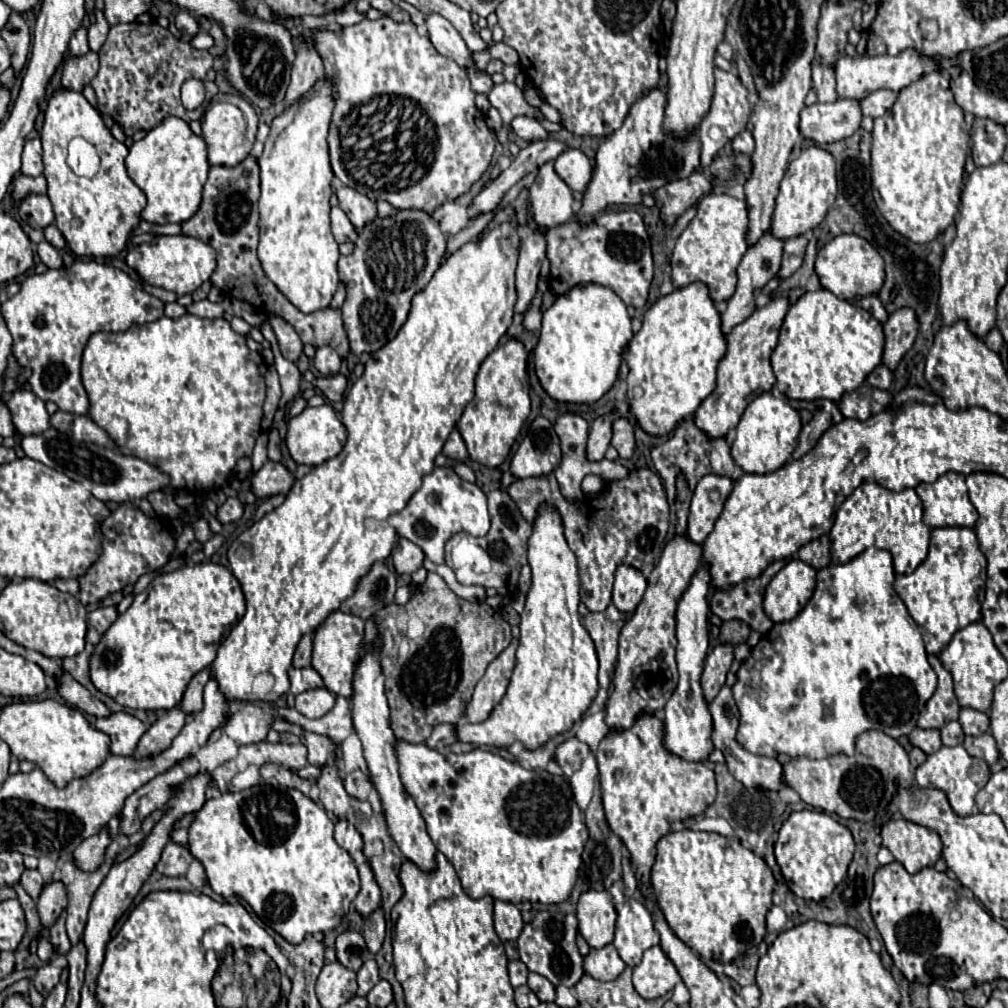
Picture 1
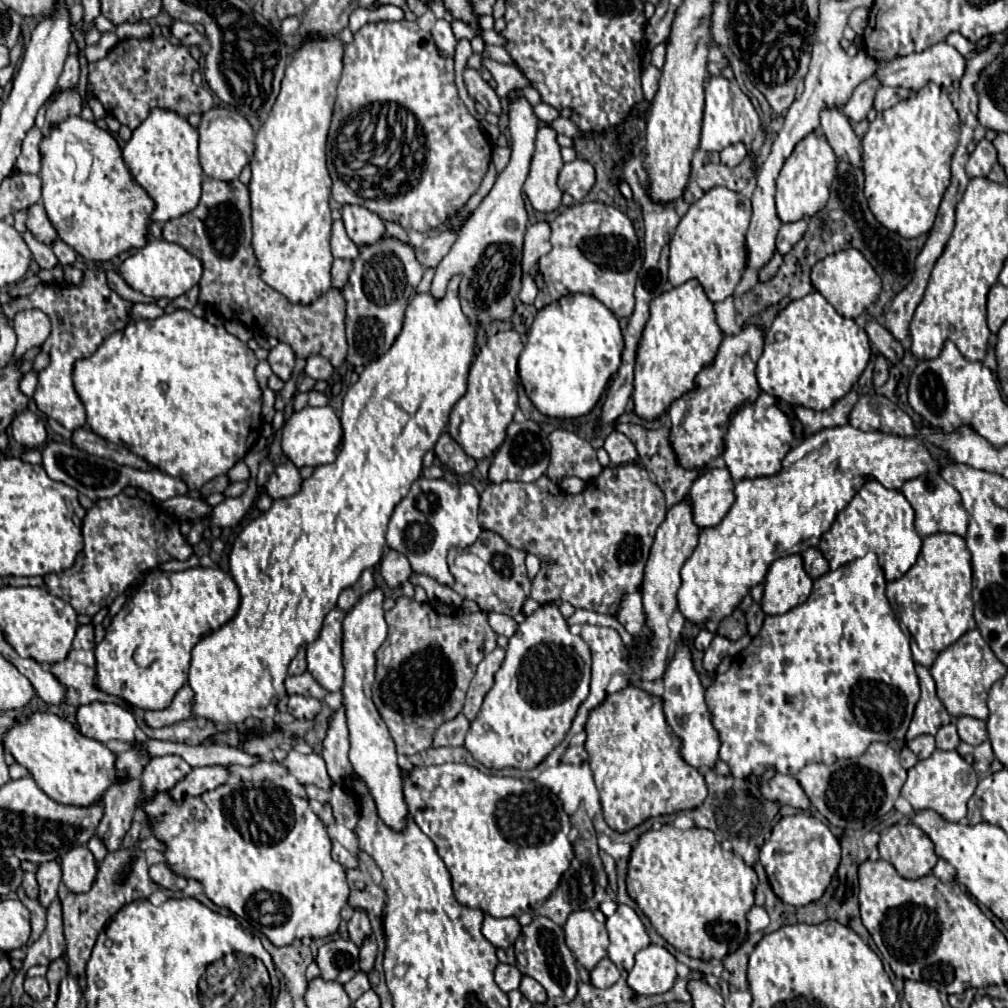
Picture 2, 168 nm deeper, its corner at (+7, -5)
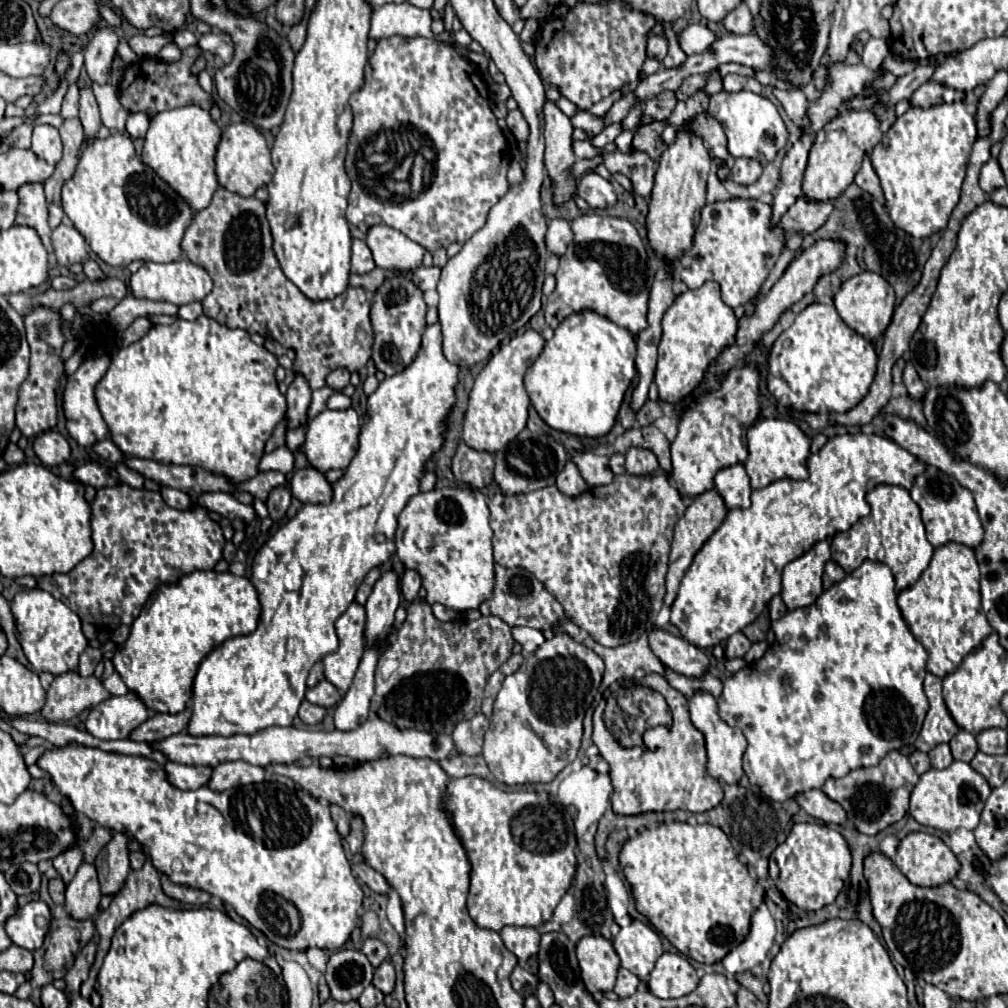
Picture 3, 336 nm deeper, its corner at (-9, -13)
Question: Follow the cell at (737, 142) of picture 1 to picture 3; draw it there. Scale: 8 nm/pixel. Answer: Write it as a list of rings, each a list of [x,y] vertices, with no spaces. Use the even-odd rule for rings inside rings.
[[[736,159],[730,177],[738,185],[752,185],[760,177],[760,173],[762,173],[762,165],[758,161],[752,161],[752,159]]]

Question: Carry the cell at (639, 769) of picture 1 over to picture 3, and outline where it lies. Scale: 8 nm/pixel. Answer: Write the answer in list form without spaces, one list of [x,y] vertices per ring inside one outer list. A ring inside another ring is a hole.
[[[658,673],[646,675],[642,679],[642,685],[662,693],[674,717],[674,727],[670,731],[666,729],[646,731],[646,745],[654,751],[644,753],[640,747],[624,749],[614,741],[614,737],[608,733],[602,721],[606,701],[602,701],[594,709],[594,717],[592,717],[594,721],[592,741],[600,749],[600,755],[610,763],[610,779],[614,785],[612,809],[620,815],[636,815],[644,811],[676,811],[676,809],[702,813],[714,809],[722,799],[722,787],[706,771],[704,735],[690,721],[690,713],[686,711],[688,705],[686,697],[674,687],[670,687],[670,683]]]

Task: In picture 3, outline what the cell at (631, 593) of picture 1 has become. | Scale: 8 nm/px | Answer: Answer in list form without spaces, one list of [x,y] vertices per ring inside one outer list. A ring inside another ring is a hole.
[[[652,631],[650,647],[668,669],[672,669],[688,679],[698,679],[698,677],[706,675],[706,671],[710,667],[710,661],[702,649],[696,649],[686,639],[674,637],[666,631]]]

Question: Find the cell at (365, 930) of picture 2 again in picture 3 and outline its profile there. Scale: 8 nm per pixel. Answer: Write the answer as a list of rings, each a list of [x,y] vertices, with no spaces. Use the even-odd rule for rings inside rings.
[[[366,939],[362,945],[362,953],[368,957],[370,965],[376,969],[384,959],[388,959],[388,949],[380,939]]]

